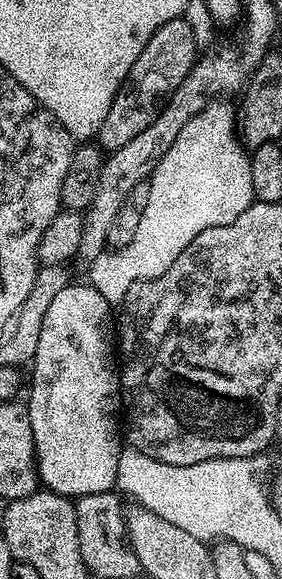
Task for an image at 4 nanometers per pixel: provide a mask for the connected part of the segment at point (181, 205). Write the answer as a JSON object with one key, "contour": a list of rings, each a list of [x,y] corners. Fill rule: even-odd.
{"contour":[[[224,100],[208,103],[205,110],[195,114],[186,124],[186,128],[178,132],[178,140],[170,144],[170,152],[162,156],[148,182],[150,196],[142,212],[142,220],[138,224],[138,232],[134,232],[134,240],[130,240],[130,244],[126,244],[121,250],[100,254],[90,263],[90,285],[102,292],[102,296],[106,296],[110,304],[119,304],[126,296],[128,288],[135,282],[162,276],[162,272],[166,272],[166,268],[170,268],[170,264],[174,264],[174,260],[182,256],[182,248],[186,248],[186,244],[190,244],[190,240],[194,240],[198,232],[230,224],[230,220],[242,216],[242,212],[246,212],[246,208],[252,205],[254,199],[250,184],[249,155],[246,150],[244,154],[239,140],[236,139],[237,111],[235,114],[226,103]]]}

